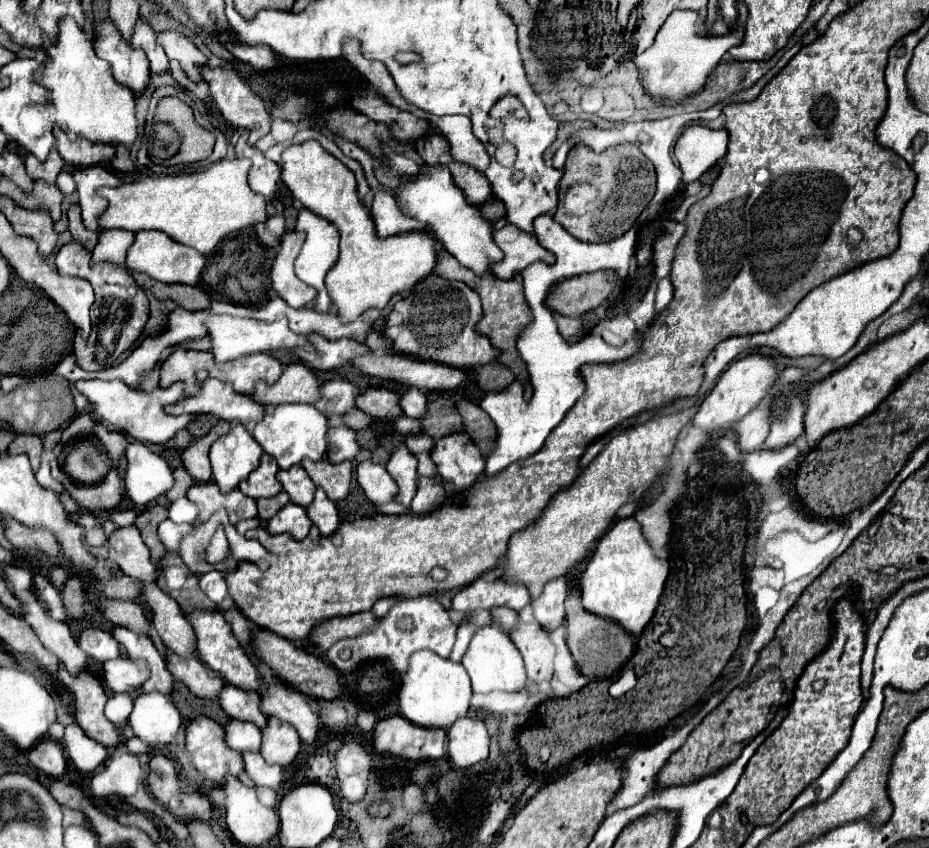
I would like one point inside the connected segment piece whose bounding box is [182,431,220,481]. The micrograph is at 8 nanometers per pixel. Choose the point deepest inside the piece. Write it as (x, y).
(195, 458)

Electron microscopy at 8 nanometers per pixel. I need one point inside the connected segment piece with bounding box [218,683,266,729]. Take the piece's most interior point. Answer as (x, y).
(239, 703)

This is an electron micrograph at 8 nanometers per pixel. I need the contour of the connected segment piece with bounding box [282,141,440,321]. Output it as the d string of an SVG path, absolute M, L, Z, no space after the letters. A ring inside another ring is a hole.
M306 141L302 145L292 145L284 151L284 155L282 155L282 181L286 183L286 187L290 187L292 195L308 211L320 213L320 217L332 221L340 229L340 257L338 257L336 265L332 267L332 271L328 273L326 285L328 285L328 293L332 293L334 309L342 321L354 321L358 315L362 315L364 311L368 311L372 307L384 309L386 303L396 293L410 289L416 281L420 281L432 273L436 253L440 249L440 243L434 239L434 235L432 233L426 233L426 235L410 233L410 235L378 237L370 209L358 199L354 173L344 163L340 163L336 157L326 153L318 141Z

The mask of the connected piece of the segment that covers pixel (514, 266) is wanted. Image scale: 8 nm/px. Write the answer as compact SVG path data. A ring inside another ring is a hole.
M506 225L502 229L496 229L492 237L496 245L504 251L504 259L492 265L492 273L496 273L496 277L500 279L506 281L512 279L514 273L520 273L532 261L544 261L550 265L552 261L556 261L554 253L540 247L532 233L526 233L516 225Z

